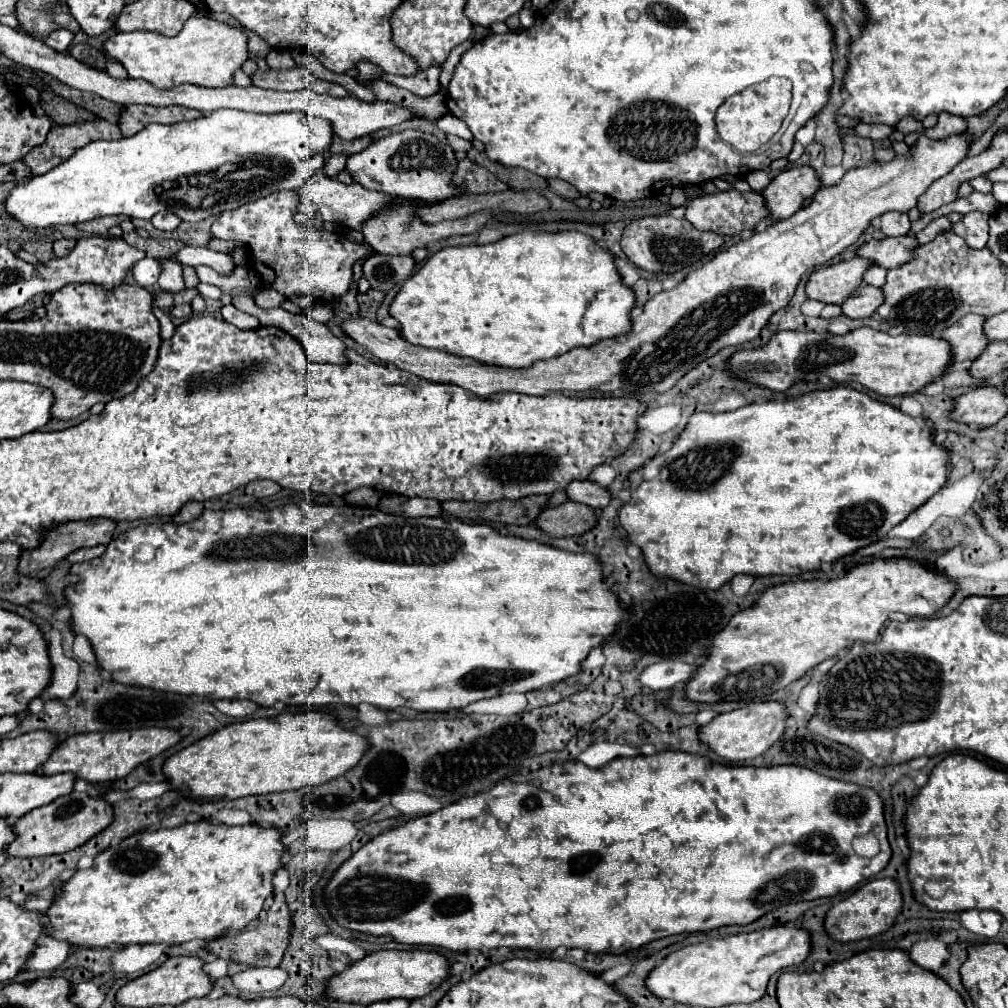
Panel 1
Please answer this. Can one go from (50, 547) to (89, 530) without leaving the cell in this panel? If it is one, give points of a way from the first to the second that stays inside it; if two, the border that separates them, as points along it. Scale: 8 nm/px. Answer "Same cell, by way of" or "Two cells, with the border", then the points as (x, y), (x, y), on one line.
Same cell, by way of (68, 536)

